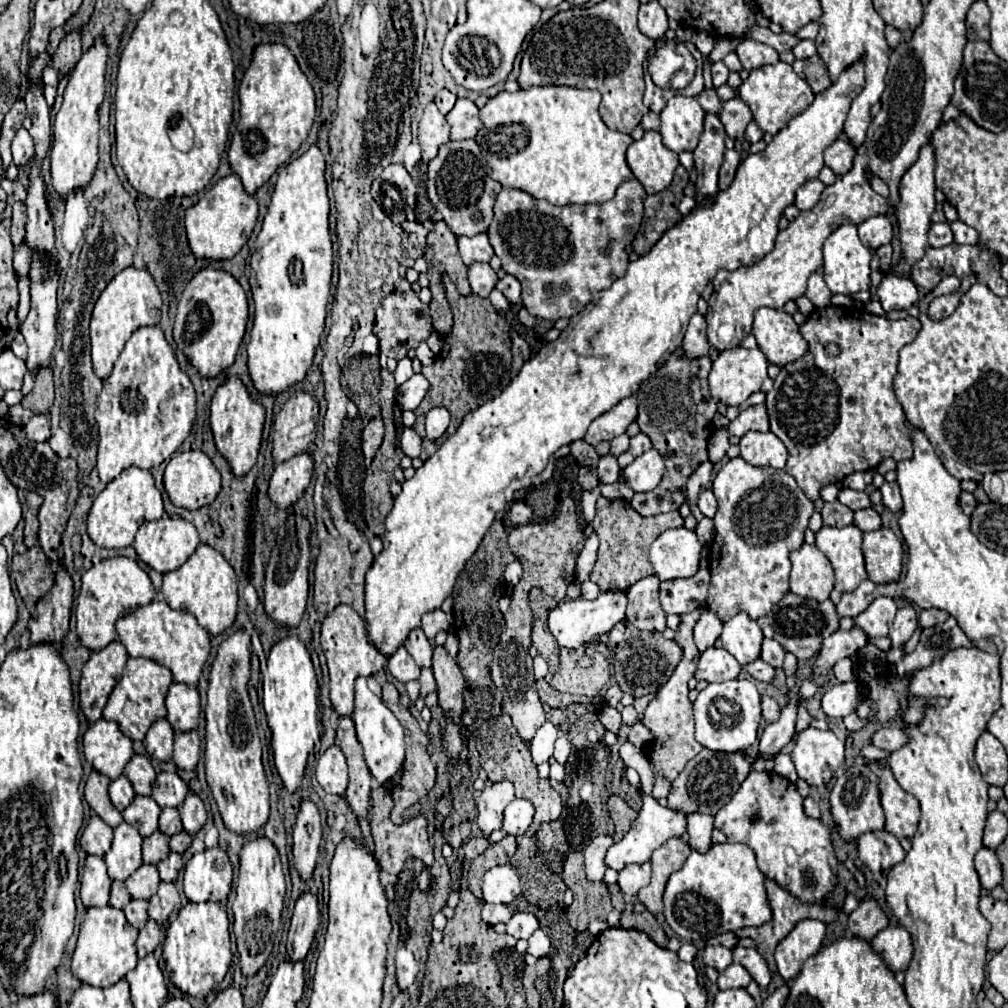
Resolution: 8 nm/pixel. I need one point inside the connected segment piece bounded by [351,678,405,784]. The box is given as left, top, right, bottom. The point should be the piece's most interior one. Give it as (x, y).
(379, 732)

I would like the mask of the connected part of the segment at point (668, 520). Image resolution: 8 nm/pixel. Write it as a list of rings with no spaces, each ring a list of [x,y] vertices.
[[[599,498],[597,500],[597,514],[591,520],[591,528],[595,530],[599,538],[599,552],[597,552],[597,564],[591,572],[591,580],[601,588],[601,590],[627,590],[633,586],[637,580],[651,576],[653,566],[649,562],[649,548],[653,540],[669,530],[669,528],[681,528],[683,526],[683,516],[679,510],[659,514],[653,518],[641,518],[627,500],[607,500]]]

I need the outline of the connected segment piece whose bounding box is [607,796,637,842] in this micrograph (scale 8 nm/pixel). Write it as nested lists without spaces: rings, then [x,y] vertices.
[[[611,796],[611,798],[609,798],[607,810],[609,810],[609,814],[611,814],[613,822],[615,822],[615,836],[613,836],[613,840],[619,842],[619,840],[625,836],[625,832],[629,832],[633,820],[637,818],[637,812],[631,810],[631,808],[629,808],[621,798],[617,798],[617,796]]]

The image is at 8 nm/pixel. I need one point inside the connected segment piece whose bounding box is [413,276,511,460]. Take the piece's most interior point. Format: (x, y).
(475, 364)

